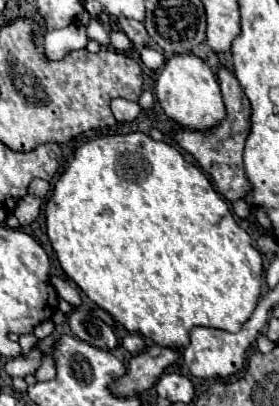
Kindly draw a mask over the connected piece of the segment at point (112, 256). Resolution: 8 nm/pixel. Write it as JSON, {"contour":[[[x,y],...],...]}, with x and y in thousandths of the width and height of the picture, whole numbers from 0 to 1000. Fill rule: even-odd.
{"contour":[[[513,325],[362,335],[276,365],[269,389],[197,453],[197,478],[168,498],[161,532],[168,532],[168,581],[183,591],[190,616],[204,611],[204,640],[226,670],[312,724],[319,739],[333,739],[355,759],[384,764],[427,798],[441,798],[455,818],[505,823],[570,852],[656,862],[677,847],[677,818],[692,803],[756,803],[806,818],[857,818],[921,754],[943,695],[943,635],[921,621],[921,611],[907,611],[900,581],[849,552],[814,498],[792,488],[792,478],[771,473],[756,443],[742,443],[742,433],[713,414],[685,409],[649,384],[649,374],[613,355],[563,350]]]}

